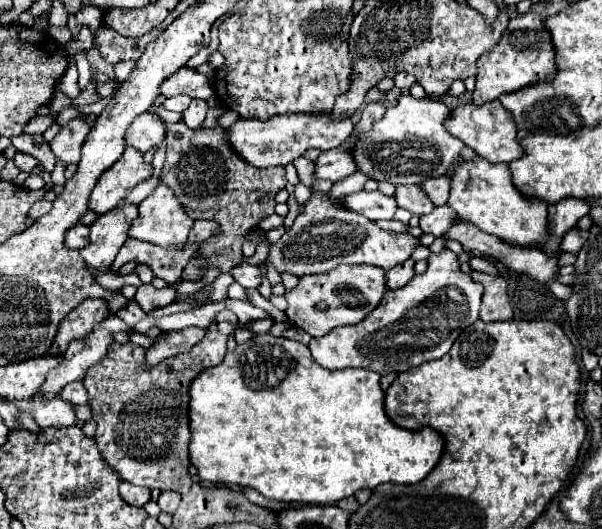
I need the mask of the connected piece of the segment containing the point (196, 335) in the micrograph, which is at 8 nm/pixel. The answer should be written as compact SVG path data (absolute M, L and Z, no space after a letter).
M183 328L177 332L163 332L145 354L145 368L157 366L161 360L189 352L205 336L203 328Z

